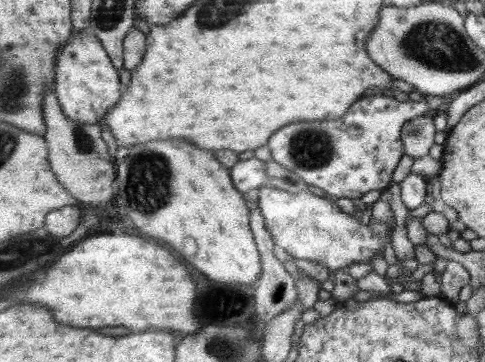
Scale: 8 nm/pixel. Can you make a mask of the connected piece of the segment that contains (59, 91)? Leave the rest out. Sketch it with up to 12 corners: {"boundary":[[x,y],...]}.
{"boundary":[[72,31],[54,93],[80,124],[104,123],[123,90],[98,36]]}

